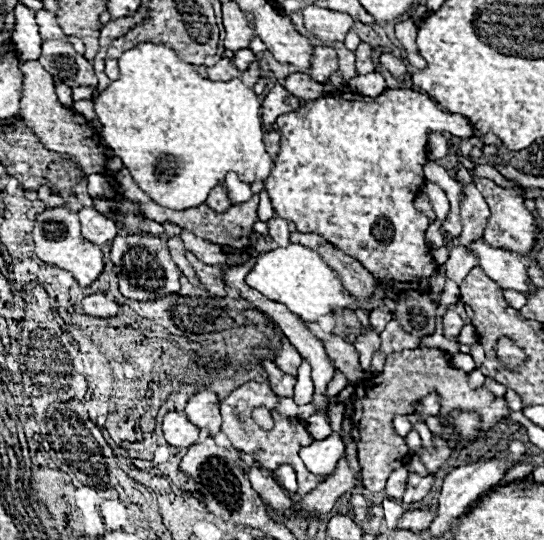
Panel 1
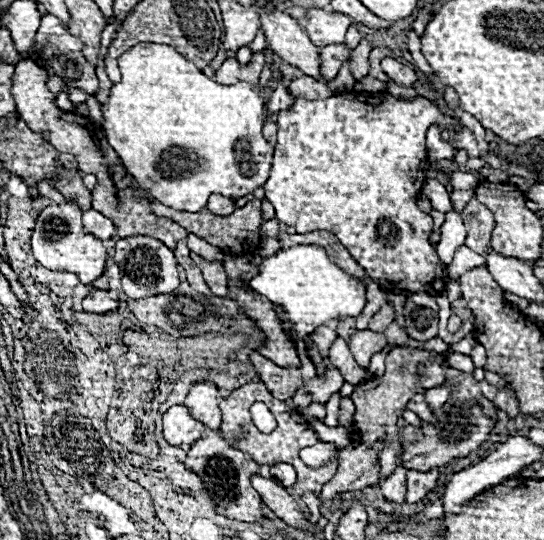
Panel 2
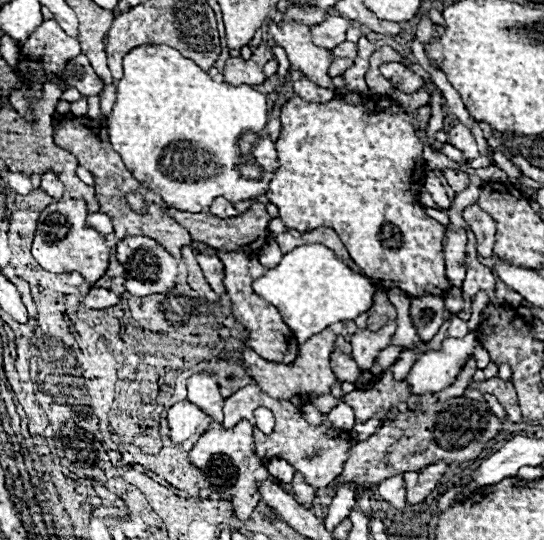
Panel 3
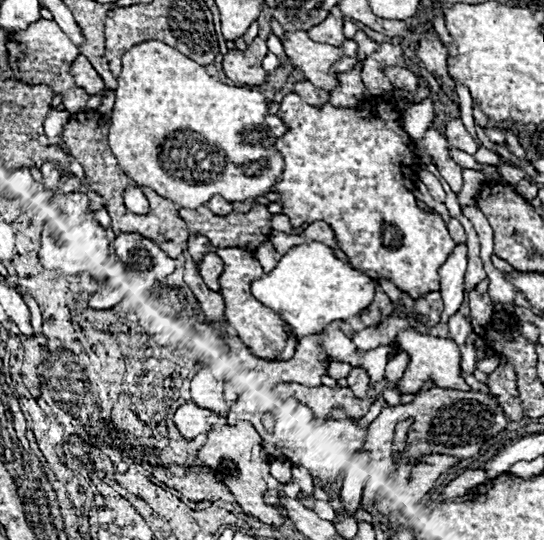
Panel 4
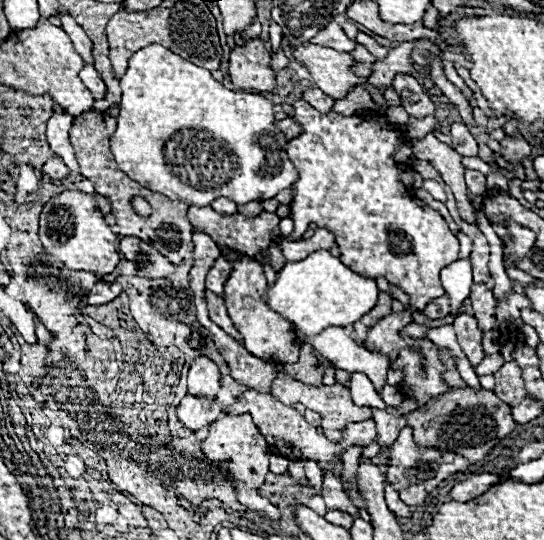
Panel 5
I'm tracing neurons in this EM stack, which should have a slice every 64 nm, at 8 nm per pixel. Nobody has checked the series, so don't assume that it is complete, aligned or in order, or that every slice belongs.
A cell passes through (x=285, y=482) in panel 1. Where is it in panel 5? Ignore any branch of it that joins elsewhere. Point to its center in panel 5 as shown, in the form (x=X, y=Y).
(x=278, y=464)

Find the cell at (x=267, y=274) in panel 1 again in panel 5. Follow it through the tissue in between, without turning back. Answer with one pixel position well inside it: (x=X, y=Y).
(x=319, y=292)

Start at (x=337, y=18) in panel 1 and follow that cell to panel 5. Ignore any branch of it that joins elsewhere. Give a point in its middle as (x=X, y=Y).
(x=333, y=36)

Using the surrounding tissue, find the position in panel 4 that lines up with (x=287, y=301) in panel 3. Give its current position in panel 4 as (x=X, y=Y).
(x=284, y=298)

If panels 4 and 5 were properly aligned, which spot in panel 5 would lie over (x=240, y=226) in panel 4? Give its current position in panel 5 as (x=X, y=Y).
(x=243, y=229)

